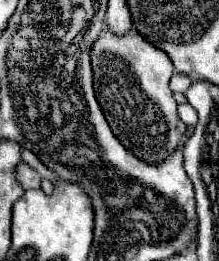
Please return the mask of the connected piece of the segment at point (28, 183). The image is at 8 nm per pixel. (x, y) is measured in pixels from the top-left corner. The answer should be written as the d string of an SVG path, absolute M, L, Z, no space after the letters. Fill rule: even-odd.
M18 162L16 178L26 190L28 188L40 188L40 174L34 168L30 168L26 162Z

